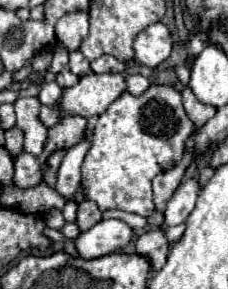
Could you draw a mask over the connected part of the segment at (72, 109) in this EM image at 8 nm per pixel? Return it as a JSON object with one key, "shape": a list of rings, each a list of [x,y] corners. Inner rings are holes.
{"shape":[[[88,73],[80,77],[74,87],[62,91],[60,109],[70,115],[80,115],[86,119],[102,115],[106,107],[116,101],[126,91],[126,81],[122,73]]]}

